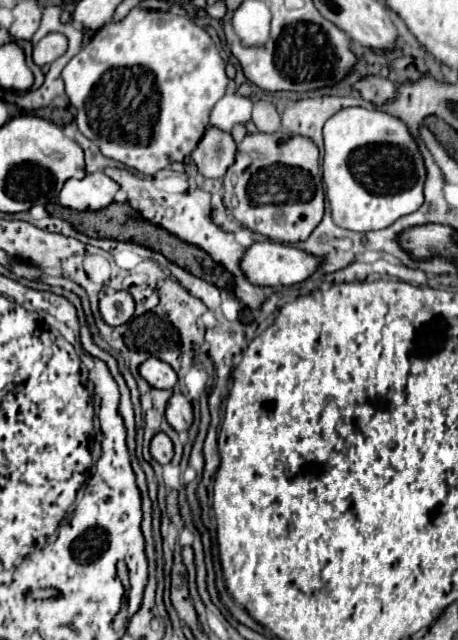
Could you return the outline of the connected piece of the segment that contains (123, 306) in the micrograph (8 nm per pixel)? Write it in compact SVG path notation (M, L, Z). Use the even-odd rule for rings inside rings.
M128 291L106 293L100 299L100 313L108 325L124 325L134 313L134 299Z

